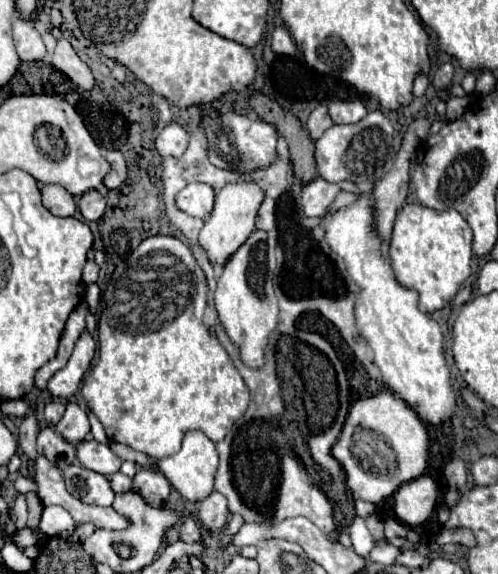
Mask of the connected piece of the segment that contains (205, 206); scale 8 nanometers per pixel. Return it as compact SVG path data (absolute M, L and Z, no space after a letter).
M189 184L175 196L175 204L179 210L183 210L189 216L207 218L213 210L213 198L215 198L215 192L211 186Z

